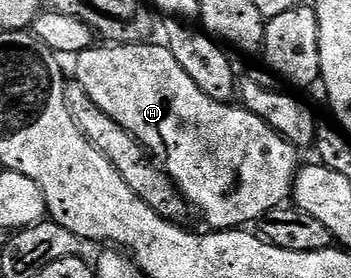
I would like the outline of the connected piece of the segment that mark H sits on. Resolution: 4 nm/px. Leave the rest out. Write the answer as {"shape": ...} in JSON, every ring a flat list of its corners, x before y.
{"shape":[[99,44,93,45,91,48,83,50,75,55,76,74,74,81,84,90,85,96,90,99,96,107,100,109,106,116,110,116,110,120,114,120,126,132,134,135,137,142,144,147,145,151,162,167,165,174,171,178,176,185,176,189,180,191,185,203,189,207,192,206,196,210,200,210,200,214,209,222,213,231,235,230,237,228,247,227,247,222,252,224,259,223,260,219,271,215,283,202,289,201,292,193,292,181,296,179,296,171,298,169,298,161,296,162,297,147,291,146,276,130,269,128,263,120,258,116,254,116,248,110,237,108,232,104,221,104,212,102,202,92,194,80,190,80,190,76,186,76,186,72,182,72,182,64,178,64,178,60,174,60,174,56,168,51,167,45,152,46,153,44]]}

